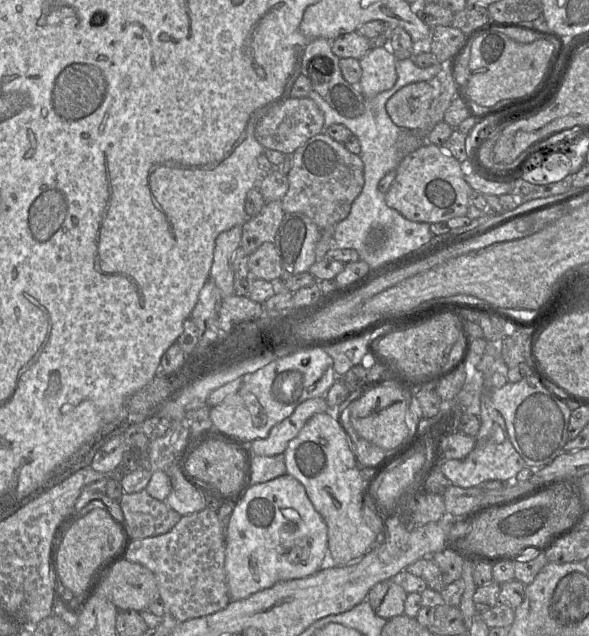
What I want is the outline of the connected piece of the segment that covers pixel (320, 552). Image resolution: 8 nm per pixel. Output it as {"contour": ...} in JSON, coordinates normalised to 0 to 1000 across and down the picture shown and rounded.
{"contour":[[[492,745],[474,748],[450,759],[430,761],[418,774],[411,788],[399,794],[387,827],[382,832],[382,901],[385,906],[385,921],[394,945],[406,945],[424,936],[458,925],[472,915],[496,910],[511,910],[538,901],[557,882],[557,829],[535,800],[525,781],[521,780],[516,764]]]}

